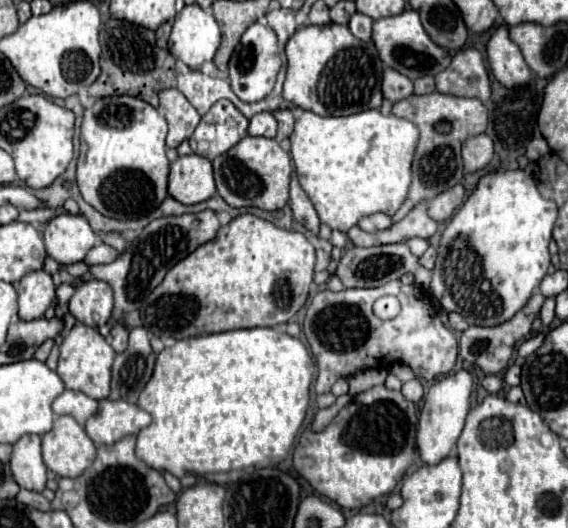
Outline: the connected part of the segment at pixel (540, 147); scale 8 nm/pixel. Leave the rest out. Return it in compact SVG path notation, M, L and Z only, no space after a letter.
M534 137L528 147L526 147L526 157L528 161L538 161L540 157L544 157L546 153L550 151L550 147L546 145L546 139L544 137Z

